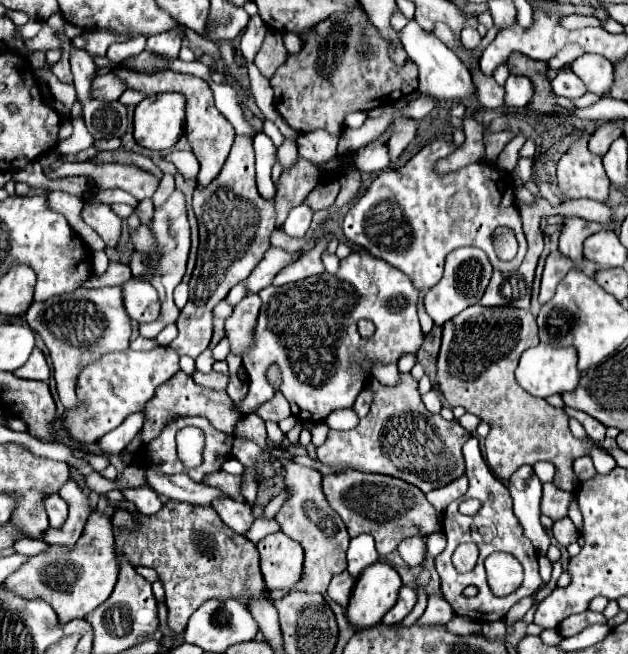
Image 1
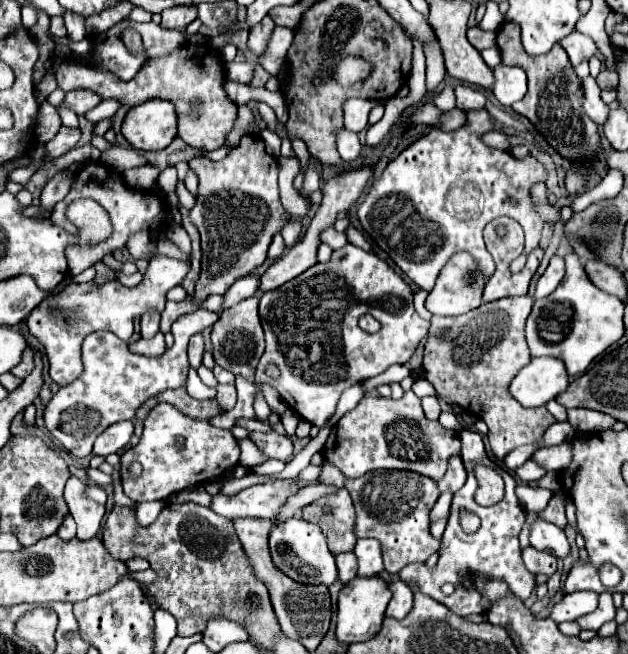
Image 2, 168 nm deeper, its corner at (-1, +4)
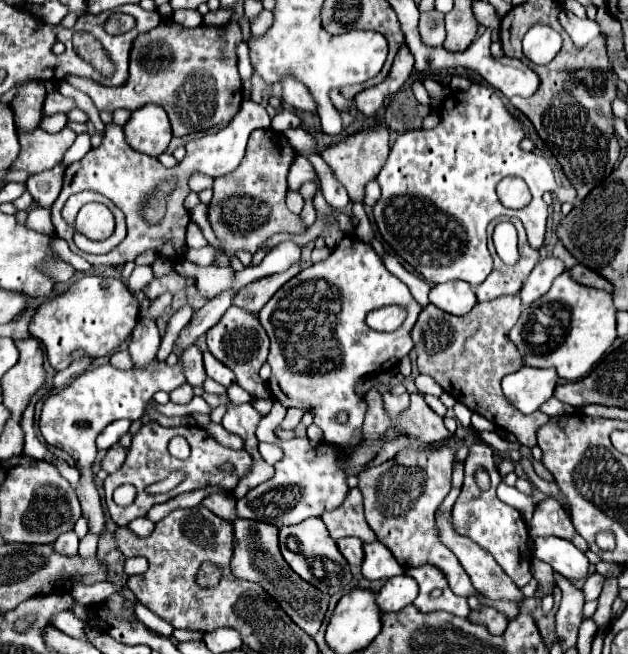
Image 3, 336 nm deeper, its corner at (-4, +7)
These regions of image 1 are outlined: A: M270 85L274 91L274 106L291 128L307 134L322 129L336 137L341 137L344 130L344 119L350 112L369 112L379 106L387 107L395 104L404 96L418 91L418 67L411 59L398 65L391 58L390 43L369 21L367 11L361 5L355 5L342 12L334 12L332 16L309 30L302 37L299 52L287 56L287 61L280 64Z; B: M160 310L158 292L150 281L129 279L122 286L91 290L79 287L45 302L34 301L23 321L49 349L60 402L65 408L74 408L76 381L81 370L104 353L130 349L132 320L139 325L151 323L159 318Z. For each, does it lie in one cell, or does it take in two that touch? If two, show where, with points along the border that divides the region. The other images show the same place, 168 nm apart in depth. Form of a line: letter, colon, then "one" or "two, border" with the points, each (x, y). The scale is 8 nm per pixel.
A: one
B: two, border (122, 286), (123, 305), (127, 314), (132, 319)

